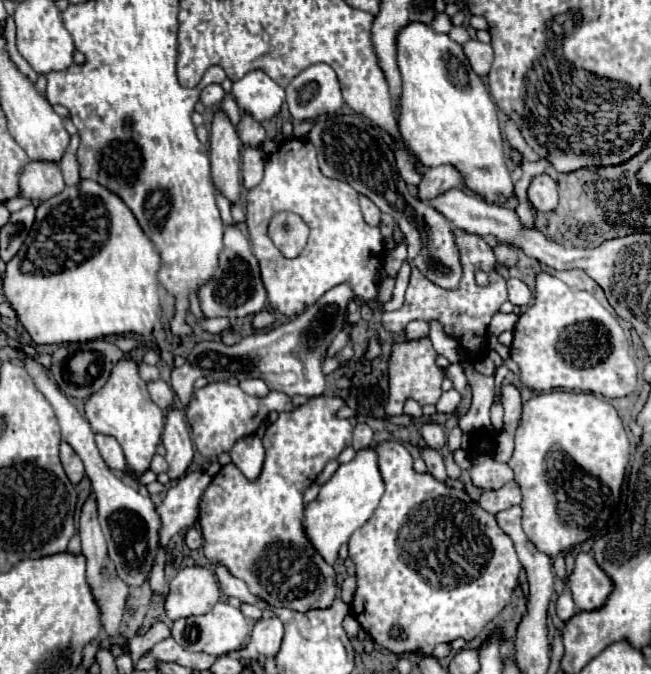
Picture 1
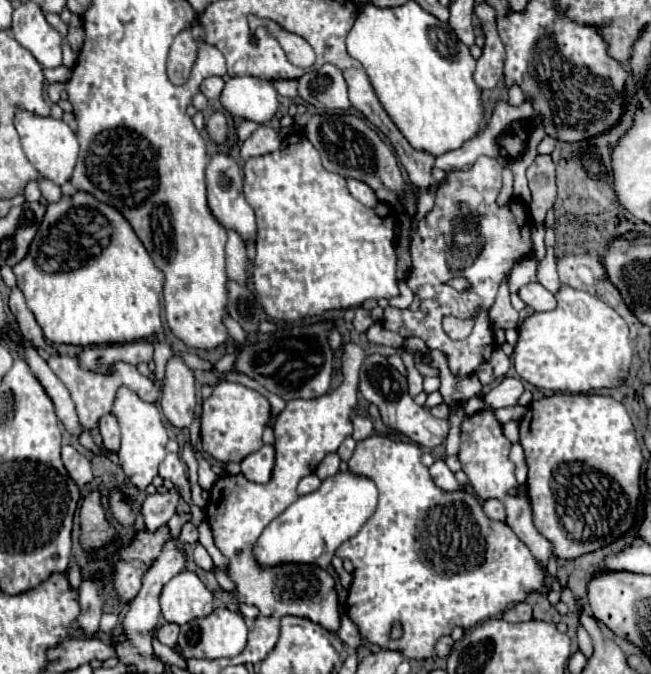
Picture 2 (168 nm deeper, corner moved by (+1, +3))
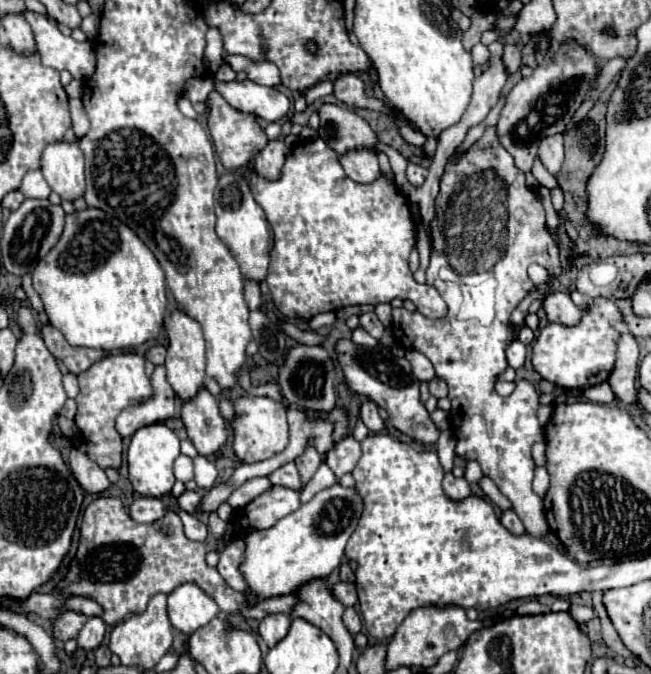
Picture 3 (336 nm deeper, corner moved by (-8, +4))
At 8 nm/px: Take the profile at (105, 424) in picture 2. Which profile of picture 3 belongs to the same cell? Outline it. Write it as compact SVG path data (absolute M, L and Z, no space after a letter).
M157 366L149 380L153 382L153 396L147 402L125 408L117 418L117 430L123 438L133 436L133 432L145 424L165 422L175 414L177 394L165 378L165 366Z

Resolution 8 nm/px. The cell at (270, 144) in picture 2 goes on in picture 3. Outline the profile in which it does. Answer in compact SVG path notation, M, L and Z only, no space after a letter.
M271 140L263 152L257 154L255 158L255 172L259 176L265 176L267 180L277 180L281 178L281 168L285 164L287 156L287 146L283 140Z

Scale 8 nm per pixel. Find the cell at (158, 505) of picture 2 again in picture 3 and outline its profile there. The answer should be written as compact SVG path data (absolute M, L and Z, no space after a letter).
M137 498L129 506L129 516L135 522L155 522L167 512L167 506L159 498Z

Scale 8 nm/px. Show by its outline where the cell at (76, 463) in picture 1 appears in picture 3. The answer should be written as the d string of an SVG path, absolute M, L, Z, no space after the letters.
M73 446L69 450L69 458L67 460L69 460L69 468L71 468L75 480L79 482L79 486L85 492L99 494L99 492L105 492L111 486L111 482L107 480L105 472L85 452L81 452L79 448Z

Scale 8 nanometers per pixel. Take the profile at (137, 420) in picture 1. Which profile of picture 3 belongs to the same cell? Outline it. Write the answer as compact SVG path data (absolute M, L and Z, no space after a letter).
M151 424L145 428L139 428L131 436L131 444L127 450L127 462L129 462L129 480L133 488L151 498L163 498L171 494L171 488L175 484L173 476L173 462L179 456L179 438L173 430L169 430L165 424Z

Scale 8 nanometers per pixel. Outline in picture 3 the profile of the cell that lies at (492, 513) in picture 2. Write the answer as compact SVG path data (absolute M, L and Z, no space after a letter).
M507 510L507 512L503 512L501 524L503 524L503 526L509 530L509 532L513 532L515 536L523 536L523 534L527 534L527 532L525 532L525 526L523 526L523 522L519 520L519 516L517 516L513 510Z

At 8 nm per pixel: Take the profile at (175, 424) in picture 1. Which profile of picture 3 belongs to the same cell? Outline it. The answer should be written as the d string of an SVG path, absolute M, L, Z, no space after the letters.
M175 310L169 316L167 324L167 334L169 334L169 348L167 348L167 380L177 392L177 396L185 402L191 396L197 394L197 390L205 382L205 340L203 340L203 330L197 320L187 316L183 310Z

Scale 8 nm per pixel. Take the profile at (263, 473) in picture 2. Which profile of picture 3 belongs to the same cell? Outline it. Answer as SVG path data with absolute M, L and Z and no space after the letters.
M293 462L281 466L279 470L275 470L275 472L269 476L269 480L271 480L275 486L285 486L285 488L293 488L293 490L301 490L301 488L303 488L299 470L297 470L297 466L295 466Z

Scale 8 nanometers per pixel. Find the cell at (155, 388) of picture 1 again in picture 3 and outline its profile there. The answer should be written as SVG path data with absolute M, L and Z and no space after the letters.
M137 354L109 356L103 362L97 362L89 370L81 372L77 378L81 392L75 398L77 402L75 424L79 428L81 438L87 442L87 456L95 460L103 470L105 468L119 470L123 460L123 438L115 428L115 418L123 408L149 400L153 392L143 368L143 358Z

